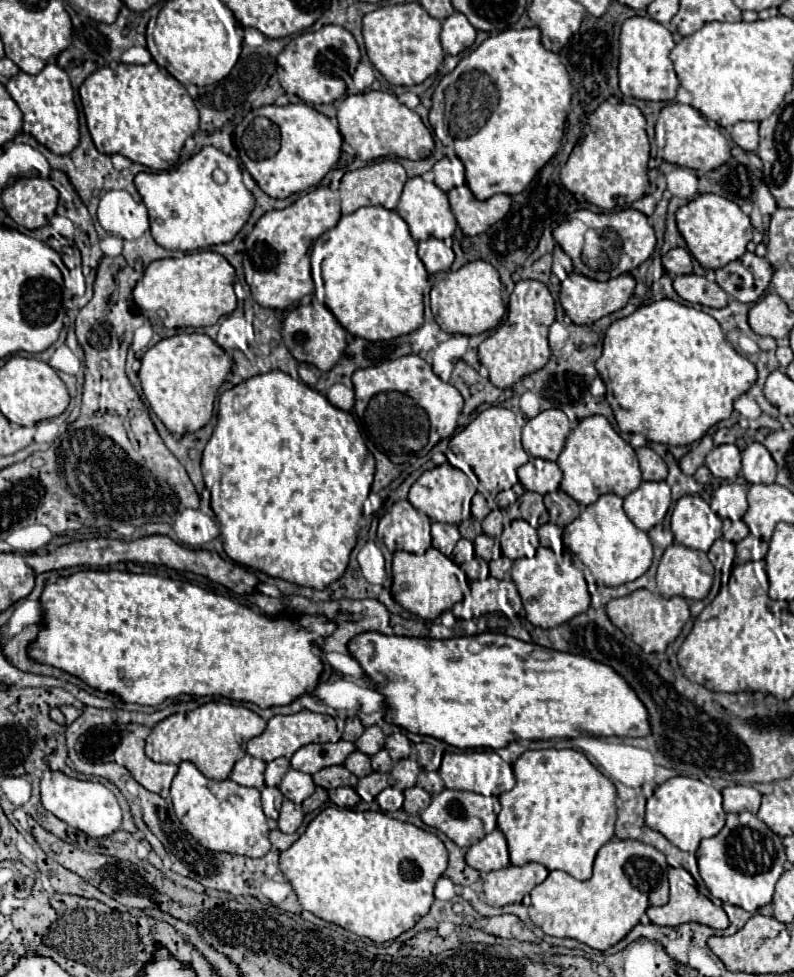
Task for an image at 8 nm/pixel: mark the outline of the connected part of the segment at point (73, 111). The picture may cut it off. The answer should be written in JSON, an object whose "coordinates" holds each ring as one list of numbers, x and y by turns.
{"coordinates":[[47,64,39,74,19,72,7,82,7,90,23,112,25,134,31,134,53,154,69,154,79,144,79,122,73,88,65,70,61,70,57,64]]}

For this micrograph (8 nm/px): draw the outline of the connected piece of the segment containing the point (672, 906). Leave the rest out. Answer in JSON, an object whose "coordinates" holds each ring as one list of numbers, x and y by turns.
{"coordinates":[[669,868,669,884,671,884,671,894,669,894,669,902,665,906,651,906,647,910,647,916,653,924,657,926,679,926,685,922,699,922,699,924,707,924,711,928,723,930,729,926,729,918,723,910,721,904,713,904,707,896,703,896,697,886,693,876,685,870,685,868]]}

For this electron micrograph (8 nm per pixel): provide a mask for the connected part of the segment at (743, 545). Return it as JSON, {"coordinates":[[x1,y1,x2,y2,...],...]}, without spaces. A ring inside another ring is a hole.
{"coordinates":[[749,534,736,544,735,565,741,565,749,561,763,560,768,551,768,543]]}

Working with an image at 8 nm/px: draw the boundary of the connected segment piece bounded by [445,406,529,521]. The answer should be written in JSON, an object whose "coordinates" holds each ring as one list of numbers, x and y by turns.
{"coordinates":[[493,406,483,410,467,428,463,428,449,440,451,450,445,454,448,462,462,470,469,480,469,490,461,504,461,521,471,516,471,502,464,502,466,498,473,498,476,492,479,492,486,498,490,495,492,499,501,490,509,490,513,484,517,484,517,470,529,460,529,454,523,450,521,443,525,424,524,417,515,416,503,406]]}

